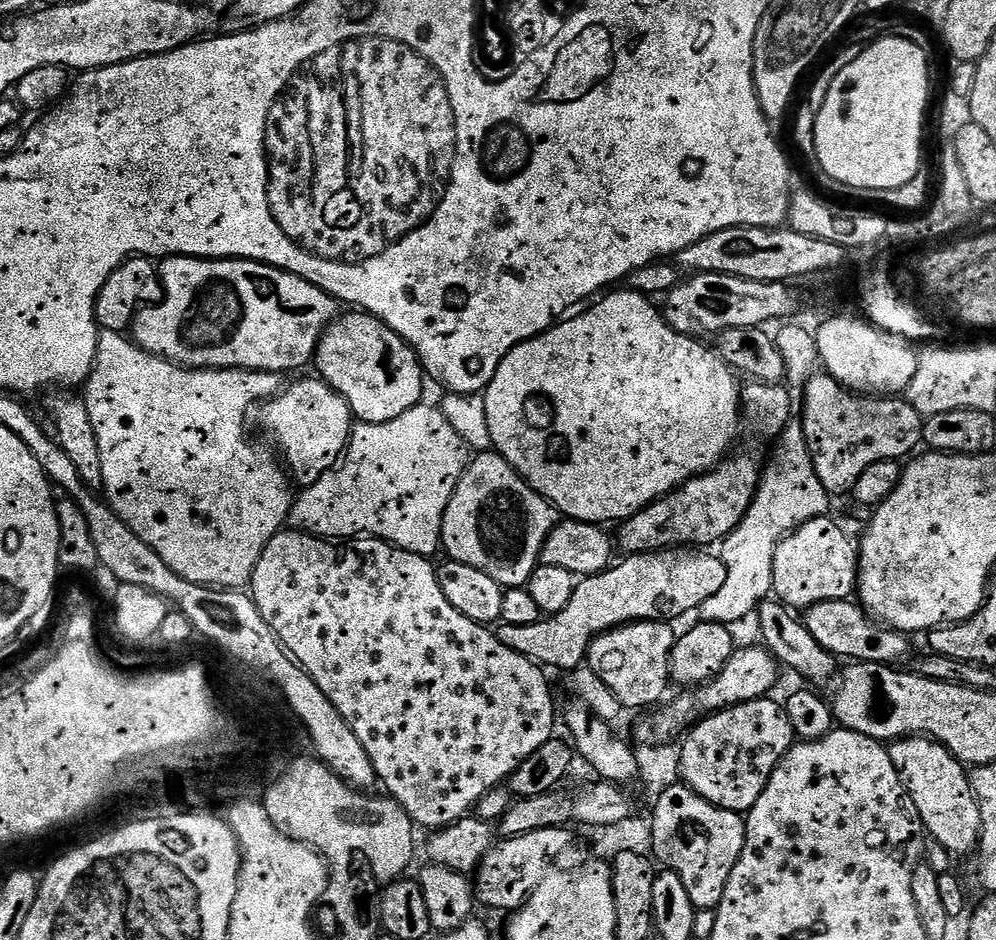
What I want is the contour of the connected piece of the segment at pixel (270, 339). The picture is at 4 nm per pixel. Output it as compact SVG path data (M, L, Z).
M169 256L159 265L160 281L164 284L164 298L158 304L142 308L135 320L132 321L130 336L144 351L162 357L171 364L178 364L181 368L245 368L248 372L274 372L285 374L300 368L303 364L313 363L316 348L328 325L338 315L338 301L314 286L309 280L302 279L280 268L271 268L269 264L259 264L256 260L238 260L235 258L197 258L194 256Z

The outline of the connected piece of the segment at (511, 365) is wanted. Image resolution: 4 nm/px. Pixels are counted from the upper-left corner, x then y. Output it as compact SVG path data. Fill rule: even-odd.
M612 290L601 295L589 312L584 312L581 316L569 315L553 324L547 332L542 332L533 340L517 344L509 350L506 358L498 366L494 378L482 393L486 402L486 418L490 425L492 448L499 452L502 458L506 458L510 467L537 494L543 496L557 513L563 514L569 520L581 520L587 524L601 526L608 526L611 520L629 520L655 500L661 500L669 492L682 488L687 480L693 480L703 472L711 472L729 455L728 447L731 446L740 424L742 428L742 388L739 383L736 385L737 373L729 368L720 353L709 345L708 349L706 345L699 344L696 341L699 339L683 336L681 332L673 330L665 322L663 311L657 305L655 308L652 305L655 303L644 293L631 290L616 291L620 290Z

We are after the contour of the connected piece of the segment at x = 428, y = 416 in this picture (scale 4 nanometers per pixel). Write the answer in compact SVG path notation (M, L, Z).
M428 402L415 404L413 408L406 410L406 414L398 414L398 418L394 418L390 422L382 422L381 424L357 423L353 427L352 436L348 439L348 447L339 465L331 468L329 472L323 472L313 484L307 485L301 491L304 492L301 496L299 493L293 499L292 513L288 516L288 524L293 529L309 532L311 536L318 536L333 542L348 542L353 538L375 538L385 540L388 544L394 545L395 548L401 548L419 556L435 557L435 552L439 553L442 548L440 535L442 534L442 522L446 514L446 506L450 506L450 498L454 494L462 474L468 468L469 459L470 449L468 445L462 442L462 438L458 438L458 430L454 430L454 426L450 426L450 422L444 417L444 413L439 407L431 408Z

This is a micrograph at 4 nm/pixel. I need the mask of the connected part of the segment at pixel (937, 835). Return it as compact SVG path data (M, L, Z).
M905 736L903 740L891 741L887 749L902 786L906 786L914 806L918 806L925 833L942 845L949 857L975 853L980 843L980 801L976 799L969 769L949 748L926 736Z

